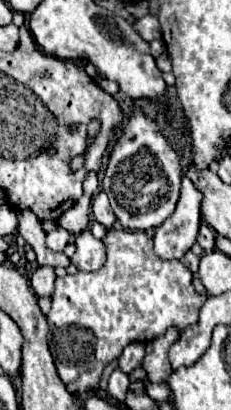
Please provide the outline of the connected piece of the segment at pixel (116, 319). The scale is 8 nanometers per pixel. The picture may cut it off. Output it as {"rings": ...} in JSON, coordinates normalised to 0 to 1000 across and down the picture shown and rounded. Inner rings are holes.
{"rings":[[[489,556],[446,580],[463,590],[463,639],[437,659],[411,663],[333,663],[290,668],[238,683],[238,712],[221,727],[221,756],[203,766],[203,785],[221,795],[221,863],[238,873],[247,907],[307,961],[377,956],[429,937],[437,907],[455,888],[515,873],[532,849],[558,834],[645,834],[697,815],[732,795],[766,795],[775,805],[853,785],[861,756],[896,722],[861,722],[835,707],[835,668],[775,634],[706,639],[662,615],[662,585],[628,566],[576,566],[532,556]],[[359,800],[368,800],[368,888],[359,888]]]}

